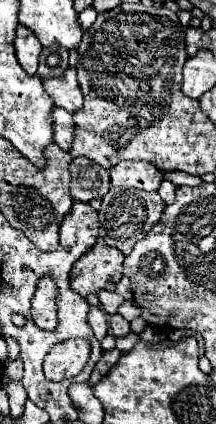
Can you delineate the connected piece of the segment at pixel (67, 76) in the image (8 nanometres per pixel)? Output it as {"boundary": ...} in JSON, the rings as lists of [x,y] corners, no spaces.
{"boundary":[[[67,68],[65,74],[59,78],[45,78],[43,88],[49,92],[55,106],[65,108],[67,112],[75,112],[83,106],[83,94],[77,82],[75,68]]]}

